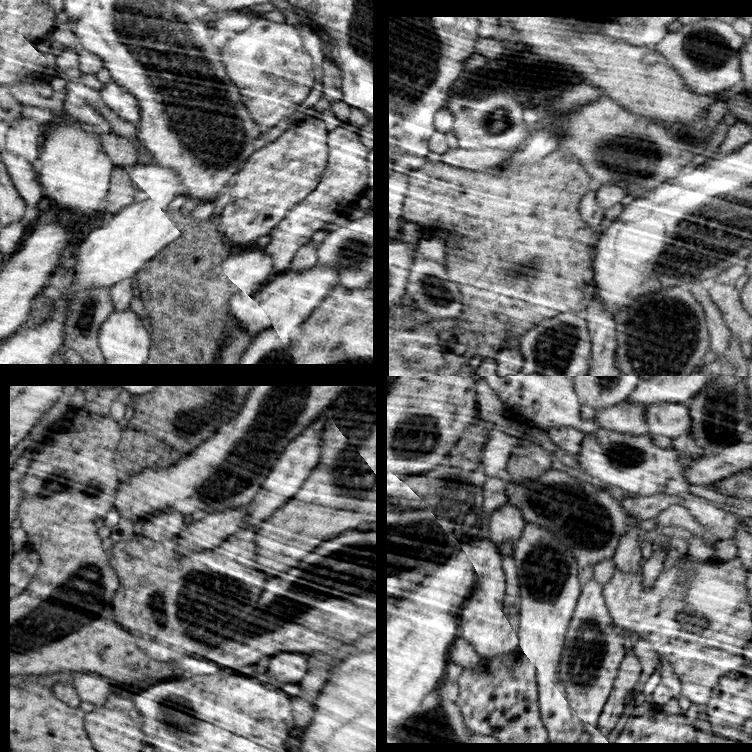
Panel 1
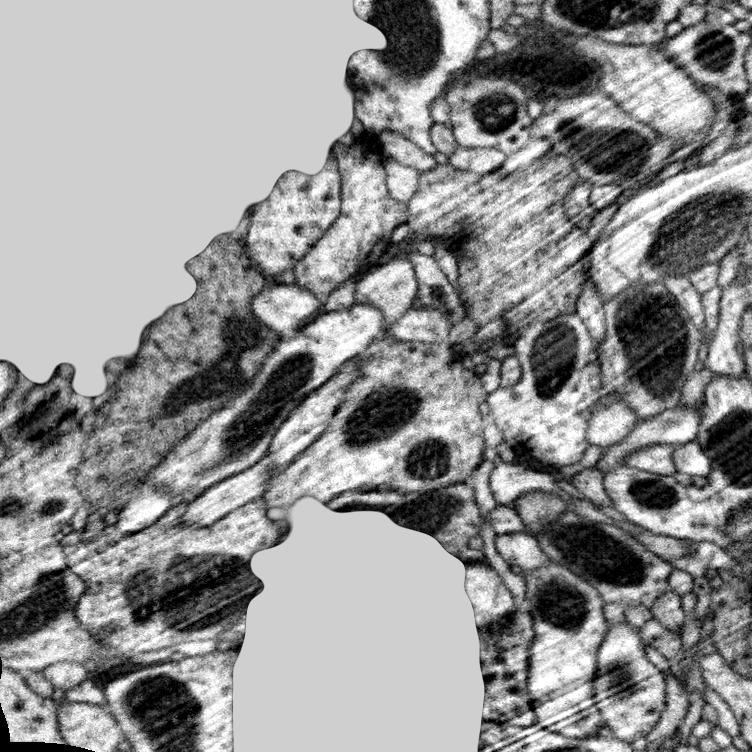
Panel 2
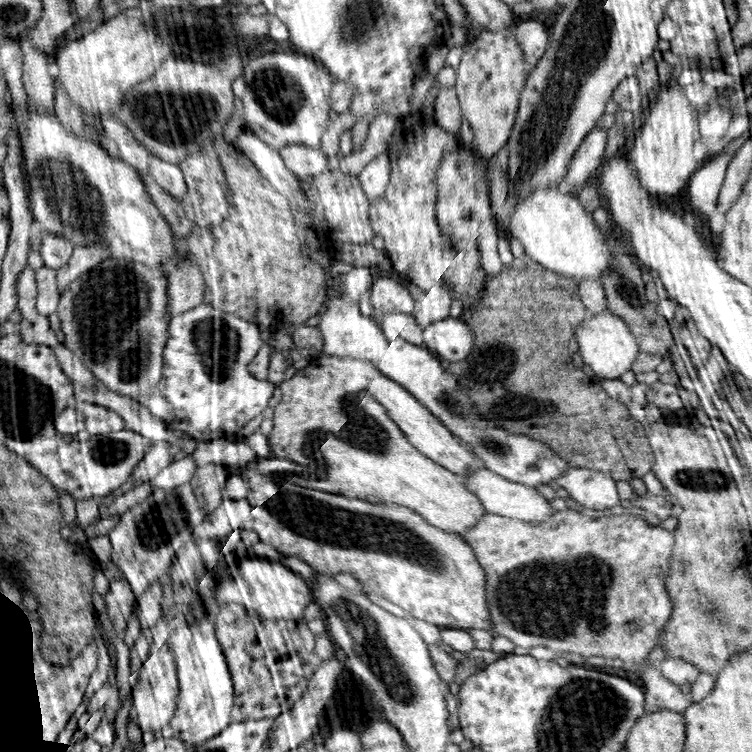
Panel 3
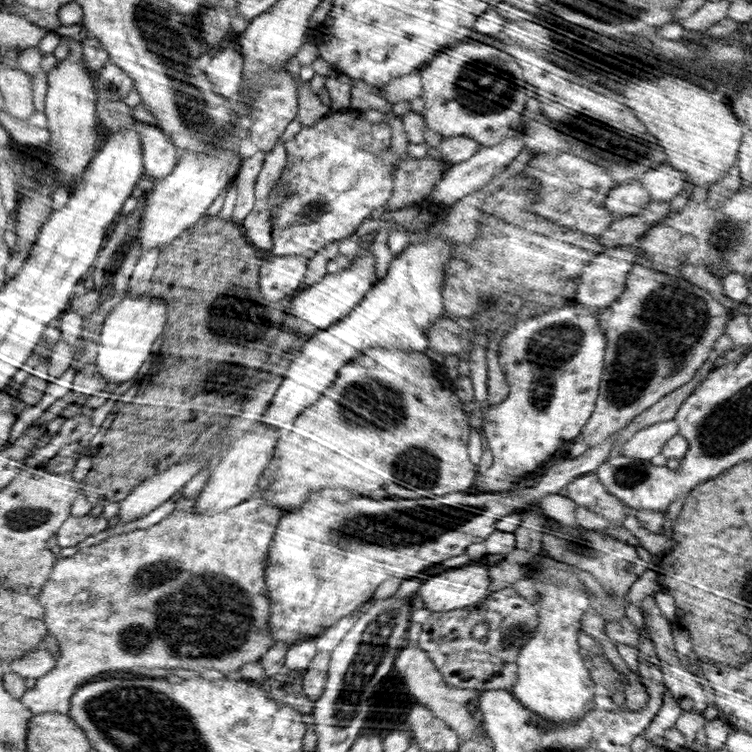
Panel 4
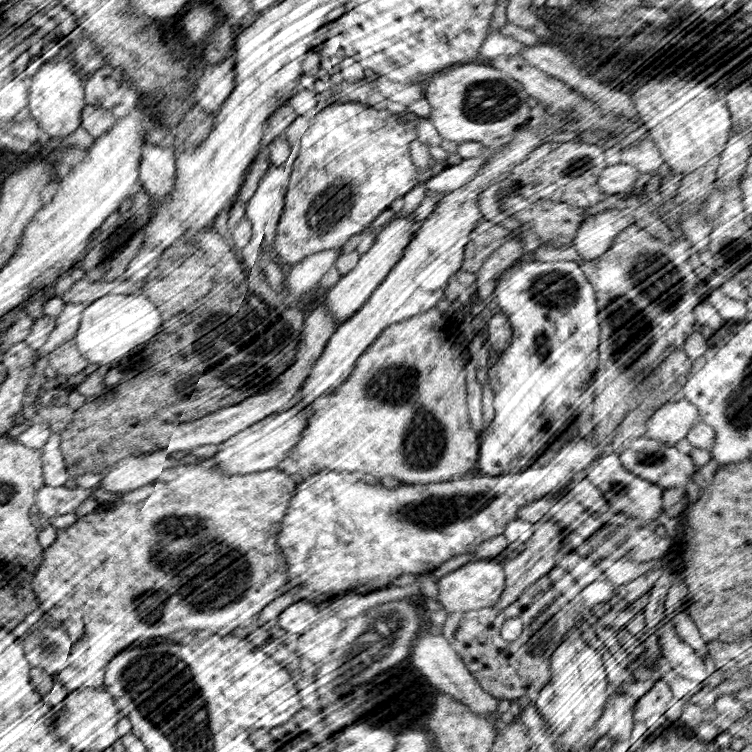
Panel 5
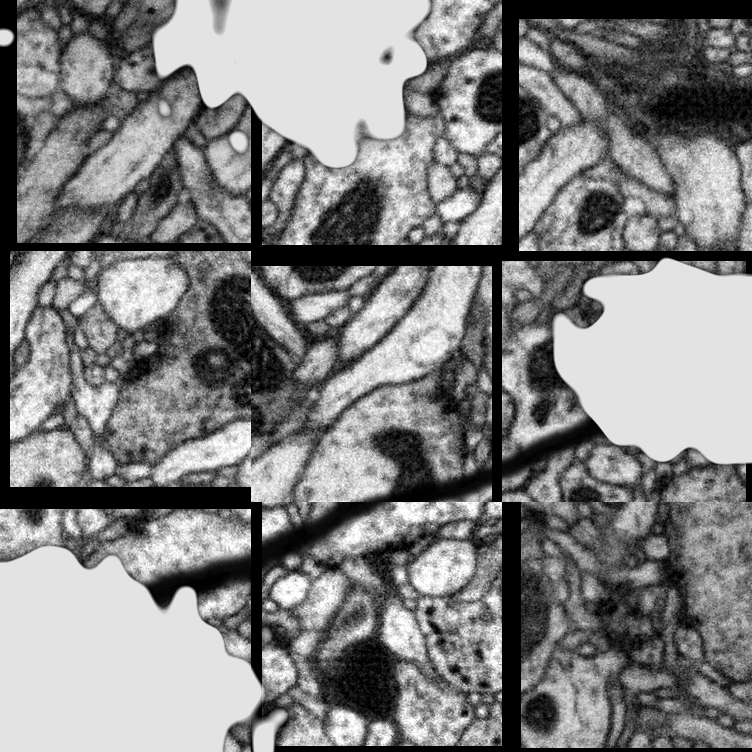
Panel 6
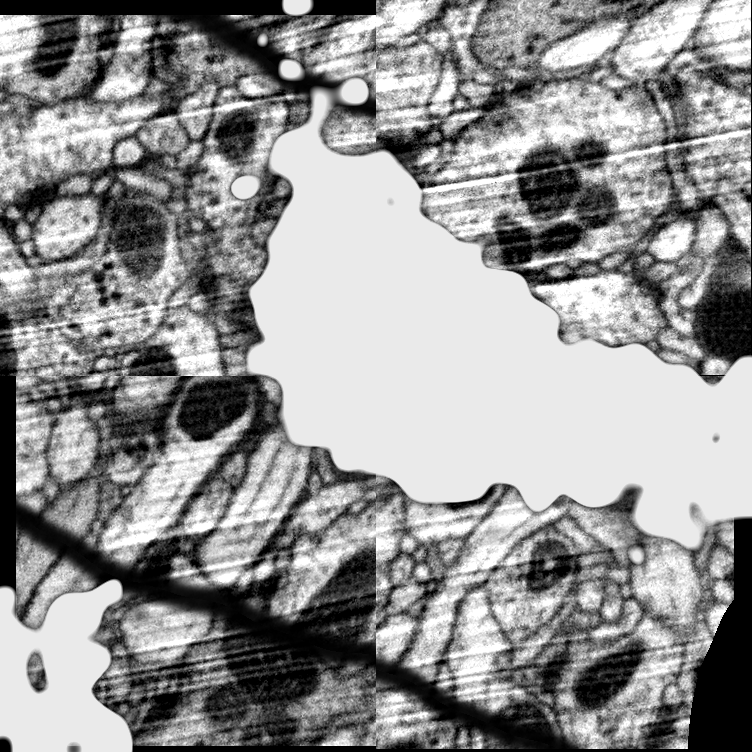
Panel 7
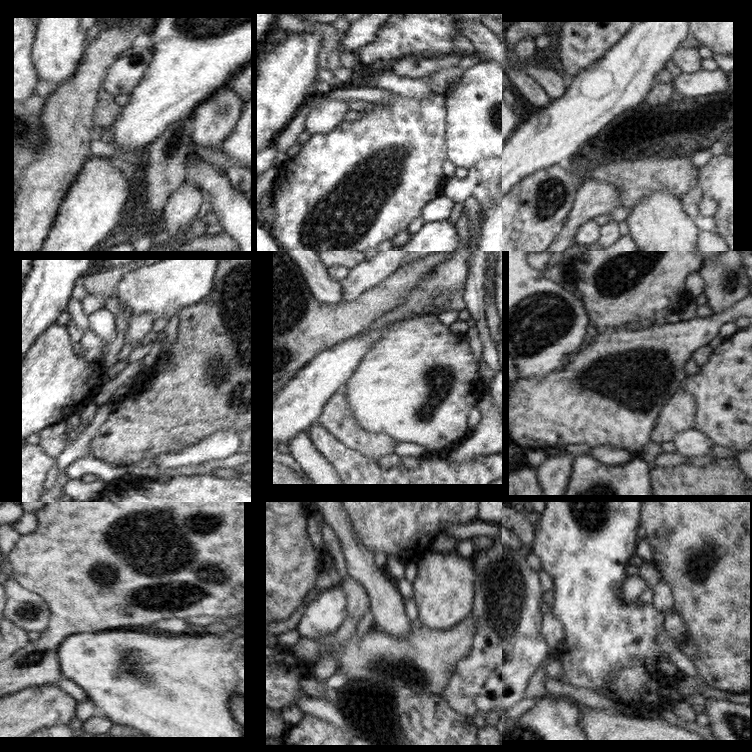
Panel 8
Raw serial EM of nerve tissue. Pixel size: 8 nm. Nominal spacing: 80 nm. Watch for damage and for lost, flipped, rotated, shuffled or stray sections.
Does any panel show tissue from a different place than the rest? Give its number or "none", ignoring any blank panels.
none

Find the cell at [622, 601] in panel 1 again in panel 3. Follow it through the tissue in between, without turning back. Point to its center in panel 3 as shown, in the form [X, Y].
[46, 698]

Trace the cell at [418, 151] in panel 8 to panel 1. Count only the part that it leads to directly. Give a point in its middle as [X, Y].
[340, 187]

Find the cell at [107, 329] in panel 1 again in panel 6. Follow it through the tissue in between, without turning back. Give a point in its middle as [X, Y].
[133, 293]

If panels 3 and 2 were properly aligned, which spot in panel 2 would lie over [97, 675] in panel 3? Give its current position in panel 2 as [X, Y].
[713, 691]

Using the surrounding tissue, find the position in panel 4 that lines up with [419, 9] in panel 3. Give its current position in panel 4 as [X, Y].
[340, 21]

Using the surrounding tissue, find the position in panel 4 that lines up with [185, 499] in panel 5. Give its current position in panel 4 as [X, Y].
[184, 540]

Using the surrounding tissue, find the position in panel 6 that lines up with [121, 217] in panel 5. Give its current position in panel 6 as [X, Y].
[143, 194]

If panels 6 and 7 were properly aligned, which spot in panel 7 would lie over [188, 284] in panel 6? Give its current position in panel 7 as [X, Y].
[205, 623]

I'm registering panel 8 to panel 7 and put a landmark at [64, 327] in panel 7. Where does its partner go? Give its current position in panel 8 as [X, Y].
[451, 701]

